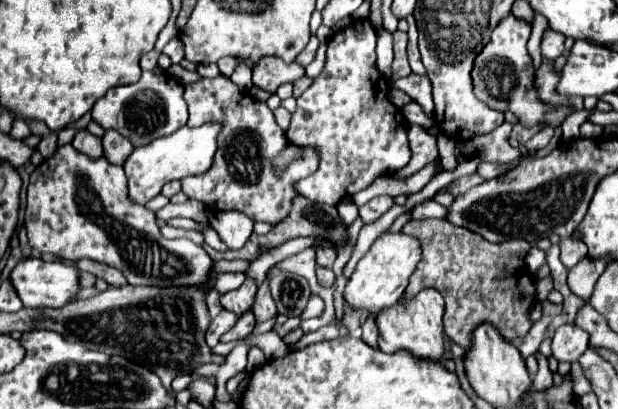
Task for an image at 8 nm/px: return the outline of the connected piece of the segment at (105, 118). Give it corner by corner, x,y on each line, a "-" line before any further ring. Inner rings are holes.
143,72
141,78
135,84
111,88
103,98
99,98
95,102
91,114
93,114
93,120
97,120
105,130
115,128
125,138
129,138
133,146
145,146
147,142
153,142
155,138
161,138
161,136
167,136
167,134
173,134
175,130
179,130
179,126
187,124
187,104
185,104
185,98
183,98
183,84
175,78
171,78
169,74
157,76
153,72

